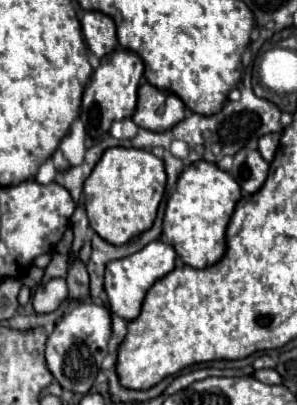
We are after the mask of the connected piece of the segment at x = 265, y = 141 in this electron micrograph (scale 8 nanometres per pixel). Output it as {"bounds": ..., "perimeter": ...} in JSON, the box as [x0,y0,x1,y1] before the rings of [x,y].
{"bounds":[259,134,279,162],"perimeter":[[[267,134],[259,140],[259,152],[261,156],[271,162],[273,156],[275,156],[275,150],[277,150],[277,144],[279,144],[279,134]]]}

